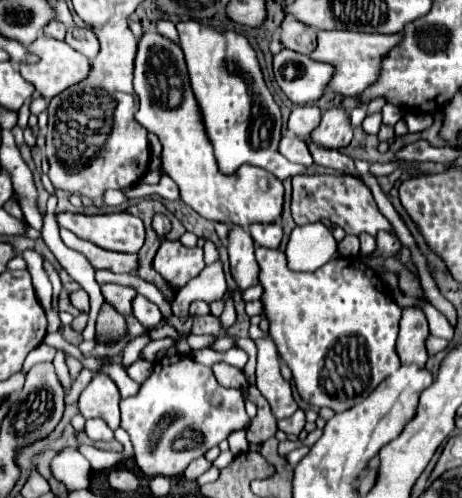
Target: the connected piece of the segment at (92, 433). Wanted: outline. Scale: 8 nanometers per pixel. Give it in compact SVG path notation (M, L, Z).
M96 418L86 420L86 434L88 434L90 440L112 440L114 438L114 434L106 426L106 422L104 420L96 420Z

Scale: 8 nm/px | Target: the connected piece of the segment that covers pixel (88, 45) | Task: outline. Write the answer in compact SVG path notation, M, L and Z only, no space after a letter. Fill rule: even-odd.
M70 26L68 34L66 34L66 44L70 44L76 52L84 54L88 60L94 60L98 54L96 34L88 26L84 26L84 28Z

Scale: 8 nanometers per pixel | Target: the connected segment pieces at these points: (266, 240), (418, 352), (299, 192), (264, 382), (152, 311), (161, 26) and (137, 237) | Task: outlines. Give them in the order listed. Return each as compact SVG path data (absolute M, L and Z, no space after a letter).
M254 224L248 228L252 240L264 248L278 248L282 242L280 224Z
M418 308L402 310L400 320L400 334L396 340L396 354L402 364L424 366L430 358L426 352L426 338L428 338L428 322Z
M312 174L312 176L294 176L292 178L292 216L296 224L312 224L322 218L340 226L346 234L370 234L378 236L378 232L394 232L394 226L388 218L378 210L370 188L352 176L338 174Z
M270 338L256 340L258 346L258 366L256 366L256 388L268 400L272 414L276 418L290 418L298 404L292 396L290 382L280 374L280 356Z
M141 294L134 296L132 310L134 310L134 316L138 318L138 322L144 328L152 328L162 320L162 312L158 310L158 306Z
M160 20L160 22L158 22L158 34L162 34L164 38L168 38L168 40L174 42L174 44L180 42L178 30L176 30L176 26L174 26L170 20Z
M60 212L56 216L60 228L68 228L78 238L88 240L104 250L136 254L144 244L144 224L130 214L74 214Z

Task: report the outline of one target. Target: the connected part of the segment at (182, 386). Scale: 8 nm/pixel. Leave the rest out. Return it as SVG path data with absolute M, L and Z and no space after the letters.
M164 356L154 364L154 370L150 378L140 386L140 392L132 398L122 400L120 404L122 422L120 428L124 428L132 440L134 446L134 460L140 466L140 470L146 476L180 476L184 474L186 466L198 458L204 456L208 448L218 446L224 438L228 438L230 432L240 430L250 420L244 410L244 392L236 388L224 388L216 382L212 370L190 356Z

